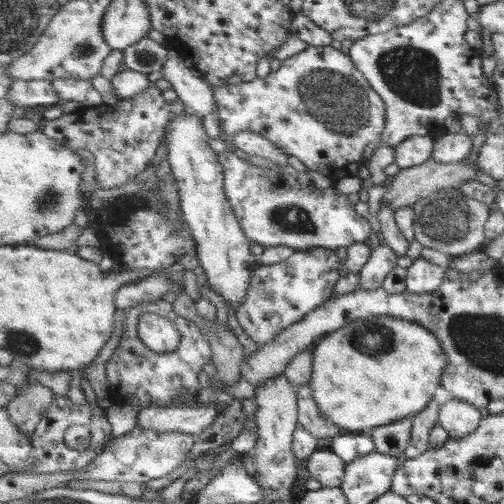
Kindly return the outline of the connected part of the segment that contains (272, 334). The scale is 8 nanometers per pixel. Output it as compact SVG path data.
M329 247L297 250L287 261L259 265L254 270L246 300L236 311L243 331L261 345L272 341L282 330L301 321L335 295L341 266L344 266L344 260Z

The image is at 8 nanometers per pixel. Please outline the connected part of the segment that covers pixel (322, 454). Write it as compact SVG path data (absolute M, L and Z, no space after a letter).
M330 448L319 449L310 456L307 463L310 477L325 488L339 488L346 477L346 463Z

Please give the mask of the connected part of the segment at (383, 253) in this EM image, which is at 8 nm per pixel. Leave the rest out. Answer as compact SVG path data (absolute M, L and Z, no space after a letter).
M374 243L369 262L360 270L360 288L382 288L387 275L397 266L398 255L386 244Z

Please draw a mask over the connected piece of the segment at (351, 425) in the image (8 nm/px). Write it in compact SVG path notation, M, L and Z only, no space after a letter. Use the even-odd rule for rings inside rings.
M387 315L370 316L369 318L361 318L358 321L347 323L342 329L334 330L333 333L327 333L324 337L321 337L310 350L313 355L312 367L314 373L309 383L313 389L315 402L317 402L317 406L320 406L321 412L333 424L340 426L344 433L367 433L377 426L393 424L406 416L416 416L427 408L427 405L433 400L435 390L439 386L442 386L442 376L449 364L449 359L442 347L442 342L430 330L427 330L416 322Z

